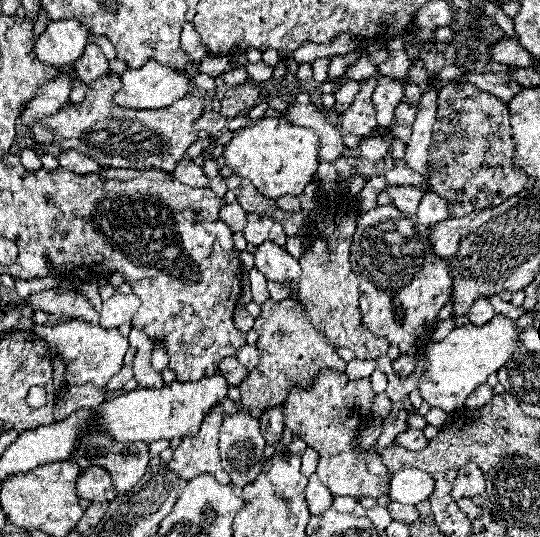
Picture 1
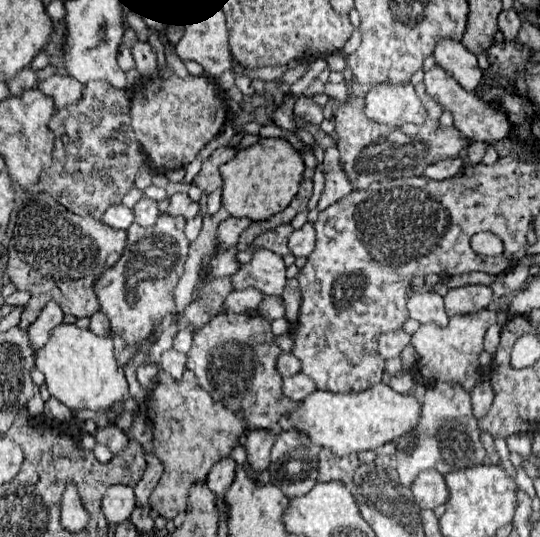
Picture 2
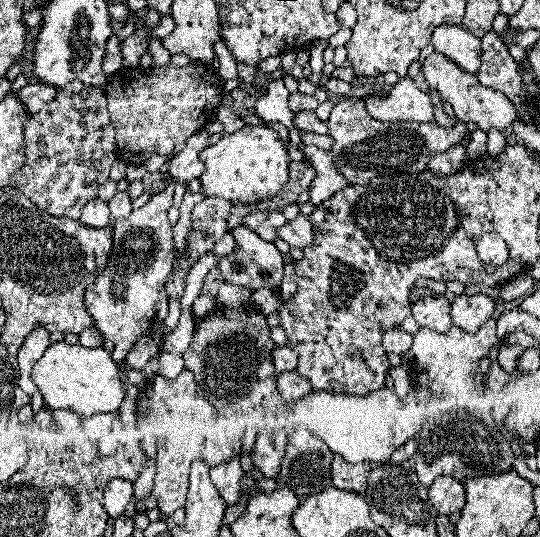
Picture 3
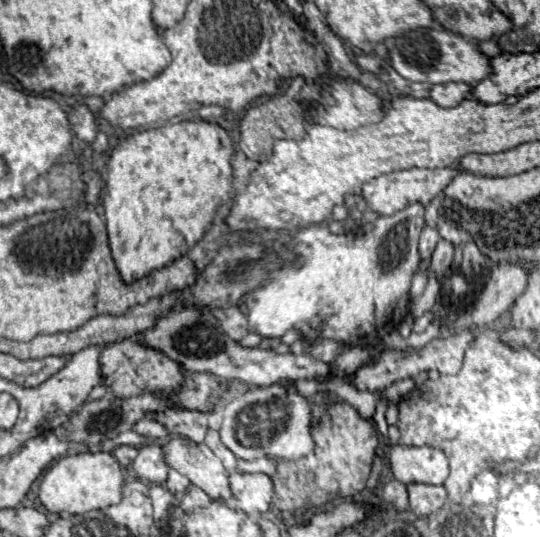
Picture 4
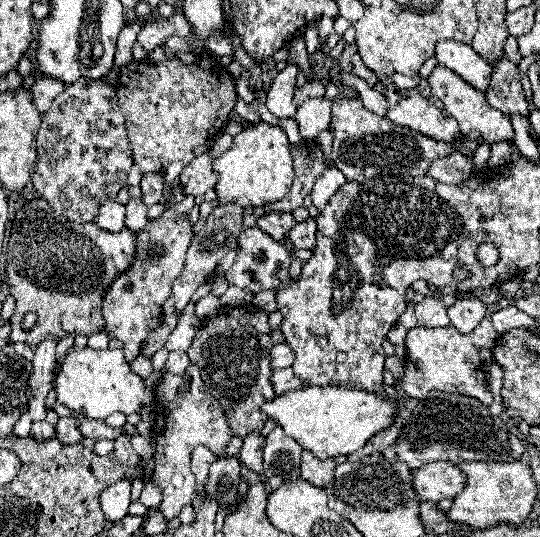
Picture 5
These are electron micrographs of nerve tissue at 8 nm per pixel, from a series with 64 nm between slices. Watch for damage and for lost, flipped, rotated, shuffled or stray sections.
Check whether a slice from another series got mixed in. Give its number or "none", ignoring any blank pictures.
4

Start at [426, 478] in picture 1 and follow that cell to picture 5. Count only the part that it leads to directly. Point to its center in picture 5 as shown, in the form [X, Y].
[116, 498]

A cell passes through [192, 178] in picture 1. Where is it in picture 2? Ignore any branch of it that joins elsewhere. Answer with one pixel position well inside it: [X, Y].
[337, 184]

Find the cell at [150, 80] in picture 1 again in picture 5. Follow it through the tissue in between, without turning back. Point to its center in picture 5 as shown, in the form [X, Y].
[415, 112]

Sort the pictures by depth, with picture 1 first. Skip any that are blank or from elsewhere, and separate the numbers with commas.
1, 2, 3, 5

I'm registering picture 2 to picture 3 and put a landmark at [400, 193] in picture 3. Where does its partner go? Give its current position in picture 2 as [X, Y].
[396, 198]

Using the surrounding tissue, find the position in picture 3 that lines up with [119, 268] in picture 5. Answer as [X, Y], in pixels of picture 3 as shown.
[105, 268]

